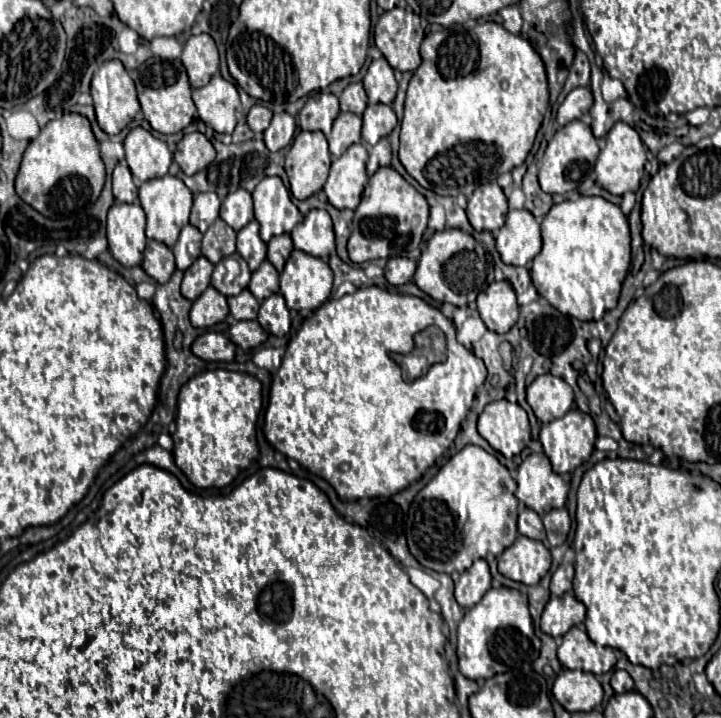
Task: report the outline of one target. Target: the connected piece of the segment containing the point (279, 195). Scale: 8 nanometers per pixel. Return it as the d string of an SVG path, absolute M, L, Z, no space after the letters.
M278 176L262 178L252 192L252 198L254 214L260 222L260 236L264 242L268 242L272 236L290 232L304 218L292 204L290 192Z

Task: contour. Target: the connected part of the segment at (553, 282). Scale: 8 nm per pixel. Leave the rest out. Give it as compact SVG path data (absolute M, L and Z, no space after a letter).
M580 196L578 200L564 200L554 204L542 220L542 250L534 258L530 276L542 298L546 298L558 312L578 320L600 320L618 304L622 282L630 268L630 228L628 218L620 206L600 196Z

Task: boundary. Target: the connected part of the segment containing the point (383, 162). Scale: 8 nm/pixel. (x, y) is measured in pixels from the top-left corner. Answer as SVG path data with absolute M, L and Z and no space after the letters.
M382 138L376 146L372 146L370 150L370 160L366 164L366 172L368 176L372 176L378 168L382 166L390 166L390 158L392 158L392 152L390 152L390 142L386 138Z

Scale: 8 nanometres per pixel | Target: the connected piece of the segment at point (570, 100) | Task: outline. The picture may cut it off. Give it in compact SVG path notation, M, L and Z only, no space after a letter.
M586 86L584 88L574 88L558 108L558 124L564 126L572 120L582 118L590 110L590 106L592 106L590 88L586 88Z

